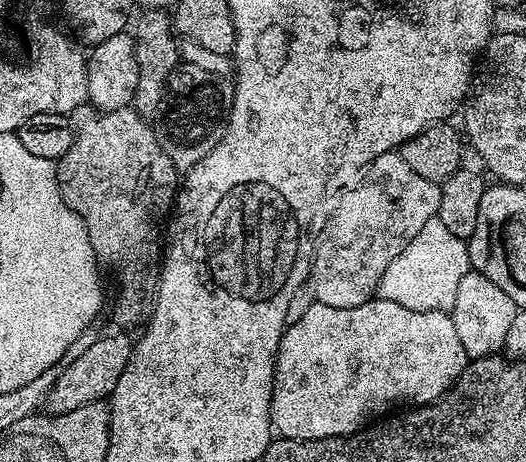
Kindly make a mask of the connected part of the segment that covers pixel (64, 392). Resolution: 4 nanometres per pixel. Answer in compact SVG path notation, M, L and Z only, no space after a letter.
M126 334L103 335L92 338L84 351L78 352L75 360L66 368L60 370L53 389L49 389L45 400L45 411L48 415L73 413L73 409L81 409L81 405L102 403L113 393L121 373L125 373L125 365L129 365L129 357L133 346L132 340L126 339Z

